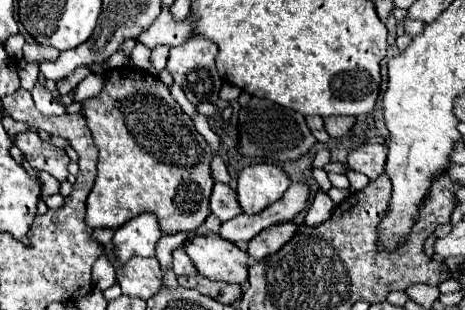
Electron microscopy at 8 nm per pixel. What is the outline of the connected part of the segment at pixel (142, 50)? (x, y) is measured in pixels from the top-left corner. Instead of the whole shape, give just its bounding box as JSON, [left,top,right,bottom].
[131,40,151,71]

